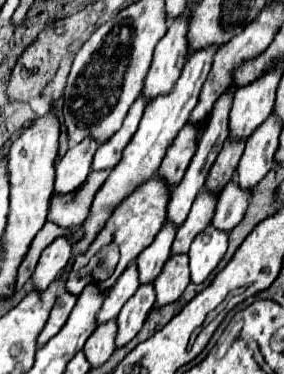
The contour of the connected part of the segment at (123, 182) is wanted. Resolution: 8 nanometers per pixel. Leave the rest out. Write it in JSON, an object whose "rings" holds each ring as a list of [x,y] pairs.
{"rings":[[[209,46],[209,48],[199,50],[193,56],[189,56],[187,62],[185,62],[183,72],[179,76],[179,80],[173,86],[173,90],[167,96],[159,96],[151,104],[147,104],[147,108],[143,112],[143,118],[141,118],[141,124],[139,124],[139,130],[137,130],[137,134],[133,136],[133,140],[129,142],[129,146],[123,152],[123,160],[111,170],[111,176],[107,178],[105,186],[97,192],[97,196],[93,200],[91,216],[81,226],[85,230],[85,236],[83,236],[83,240],[79,240],[75,244],[73,258],[89,248],[89,244],[99,234],[99,230],[105,226],[105,222],[111,216],[111,212],[115,210],[115,206],[121,204],[139,184],[147,182],[149,178],[153,178],[157,174],[157,168],[159,168],[159,164],[161,164],[167,148],[171,146],[171,142],[175,140],[175,136],[179,134],[179,130],[187,124],[189,114],[191,114],[191,110],[195,108],[195,104],[199,100],[199,92],[203,88],[203,82],[205,82],[209,70],[211,70],[215,52],[217,52],[217,46]]]}

